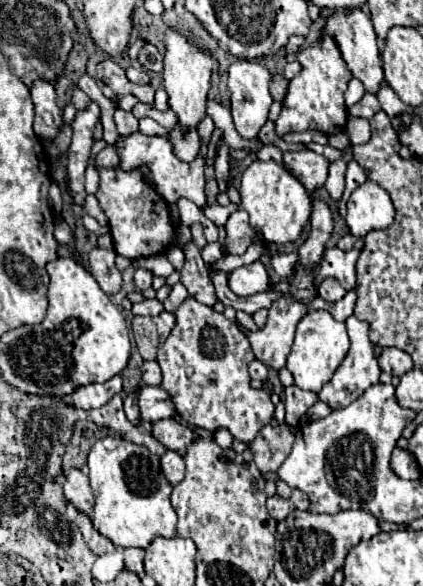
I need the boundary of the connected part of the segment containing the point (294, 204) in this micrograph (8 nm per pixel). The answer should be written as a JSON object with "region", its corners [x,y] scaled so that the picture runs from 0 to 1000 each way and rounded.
{"region":[[[598,275],[570,302],[570,350],[593,370],[593,387],[631,415],[697,411],[735,367],[735,336],[716,312],[669,282],[669,275]]]}

